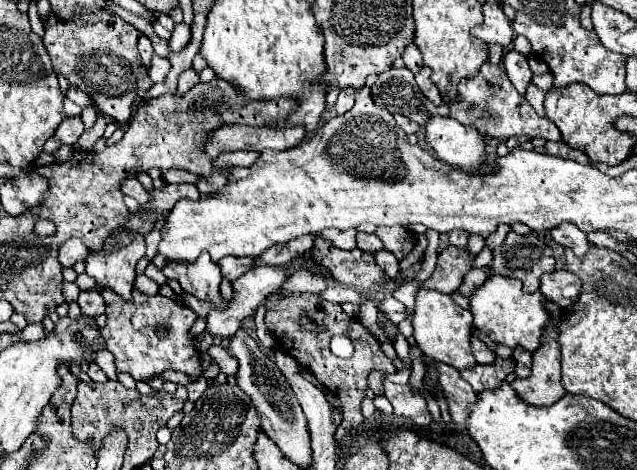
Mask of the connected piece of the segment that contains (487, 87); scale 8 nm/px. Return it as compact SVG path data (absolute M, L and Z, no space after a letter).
M489 61L483 63L481 71L473 79L463 79L459 83L459 101L451 103L451 117L467 123L471 127L477 127L481 135L501 139L505 141L507 137L513 135L527 135L527 137L541 137L545 141L559 141L561 133L557 125L545 117L539 117L533 107L527 103L525 97L521 97L511 81L507 79L507 73L501 69L501 65L491 65Z

